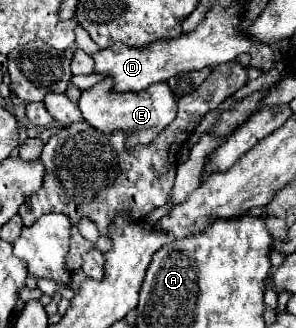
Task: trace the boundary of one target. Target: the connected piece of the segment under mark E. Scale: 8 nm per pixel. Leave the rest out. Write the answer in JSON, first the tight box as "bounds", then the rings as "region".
{"bounds":[80,79,176,147],"region":[[[104,79],[98,85],[82,91],[80,95],[80,111],[84,119],[102,133],[114,133],[118,129],[124,129],[128,133],[126,147],[132,145],[150,145],[162,129],[166,129],[174,117],[176,117],[176,99],[172,95],[172,89],[168,83],[154,83],[144,91],[112,91],[112,79]]]}

